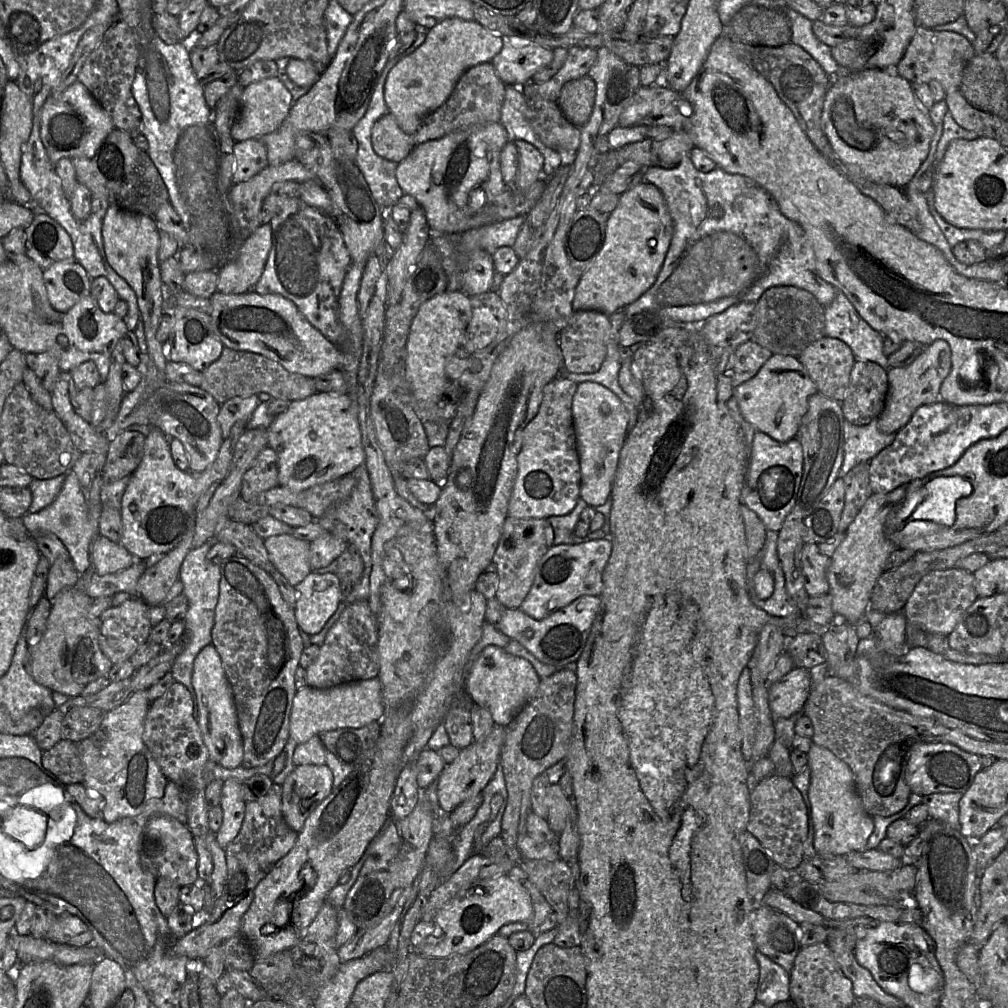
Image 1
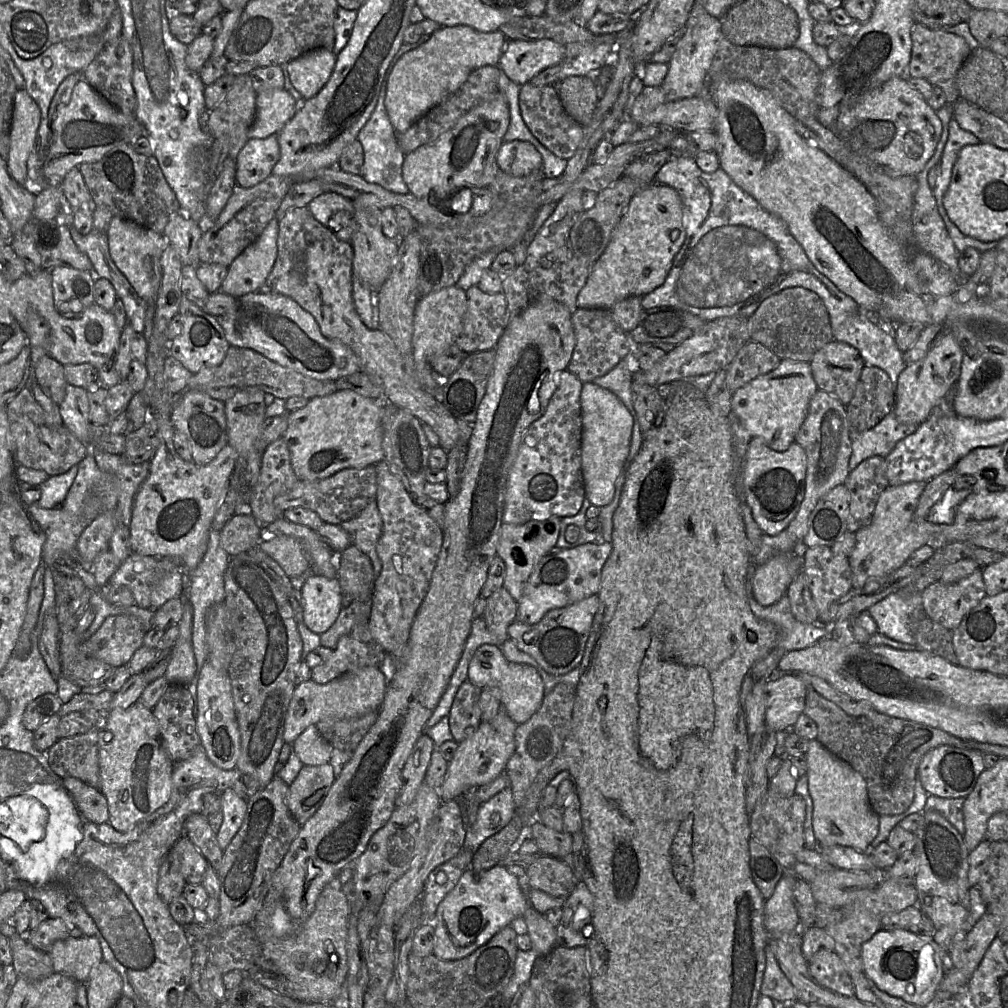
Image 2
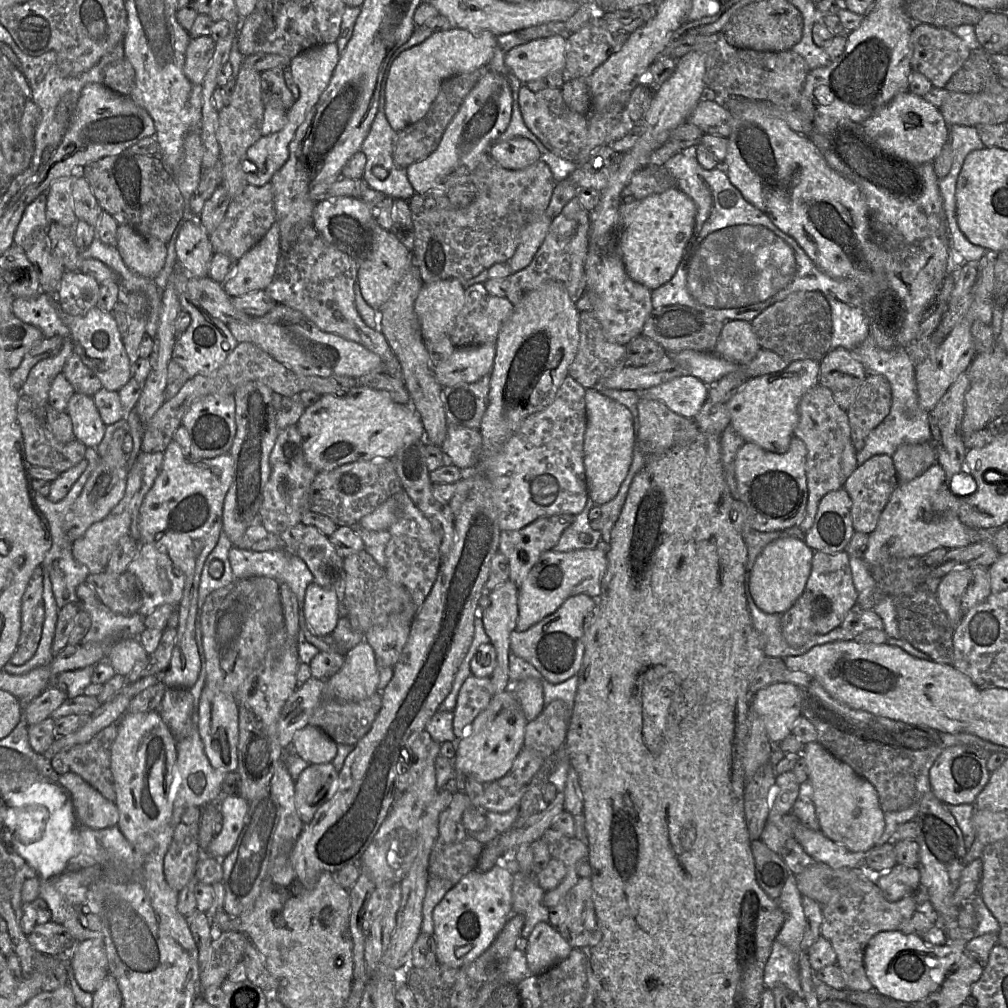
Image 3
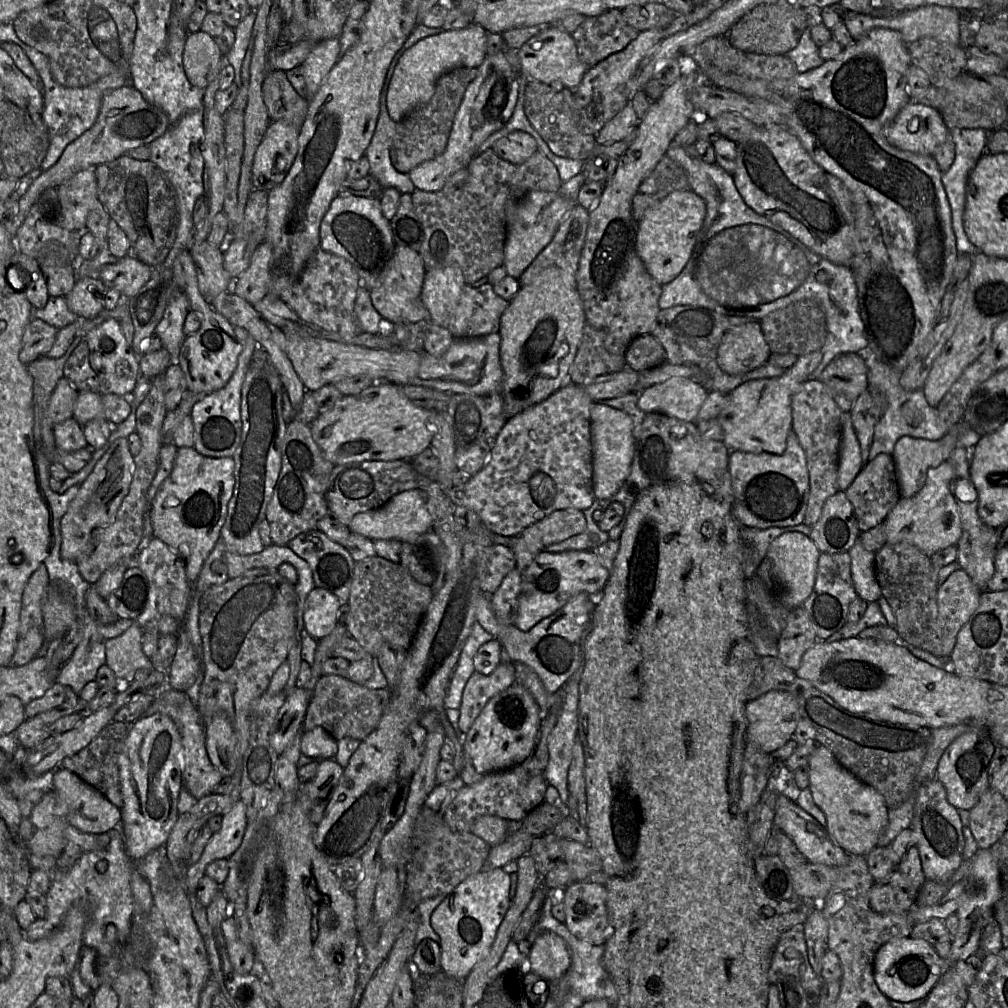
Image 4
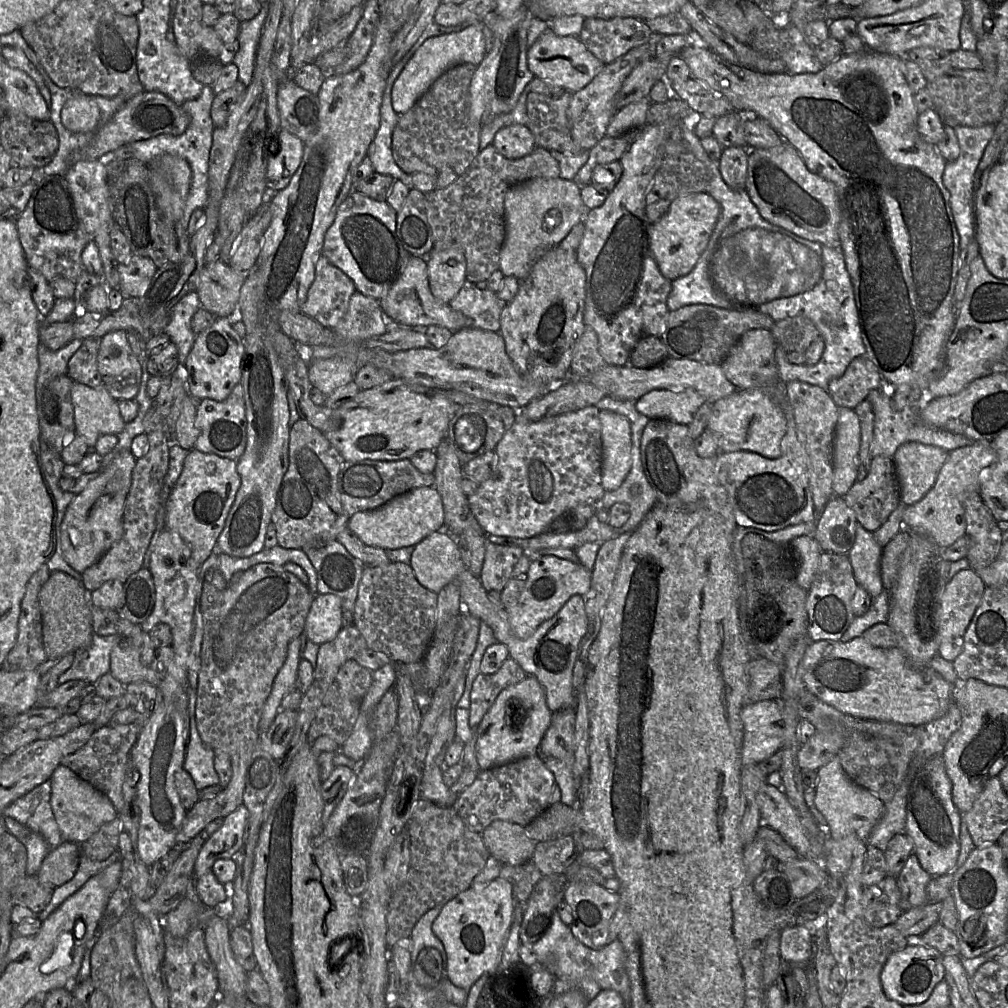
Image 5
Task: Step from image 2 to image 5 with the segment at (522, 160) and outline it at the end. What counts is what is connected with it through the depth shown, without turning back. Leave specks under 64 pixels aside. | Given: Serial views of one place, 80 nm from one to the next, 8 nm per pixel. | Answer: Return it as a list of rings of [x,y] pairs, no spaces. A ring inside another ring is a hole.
[[[512,124],[500,129],[496,133],[492,145],[508,159],[522,158],[537,147],[534,135],[523,124]]]

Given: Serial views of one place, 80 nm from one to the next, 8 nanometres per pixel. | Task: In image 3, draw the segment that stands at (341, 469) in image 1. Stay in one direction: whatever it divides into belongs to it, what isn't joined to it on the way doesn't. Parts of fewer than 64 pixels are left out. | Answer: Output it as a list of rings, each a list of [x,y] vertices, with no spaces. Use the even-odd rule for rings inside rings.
[[[359,385],[346,393],[321,396],[314,405],[304,410],[296,427],[302,438],[304,456],[318,472],[329,471],[357,461],[391,459],[404,445],[425,439],[424,426],[411,401],[409,404],[399,403],[385,391]]]

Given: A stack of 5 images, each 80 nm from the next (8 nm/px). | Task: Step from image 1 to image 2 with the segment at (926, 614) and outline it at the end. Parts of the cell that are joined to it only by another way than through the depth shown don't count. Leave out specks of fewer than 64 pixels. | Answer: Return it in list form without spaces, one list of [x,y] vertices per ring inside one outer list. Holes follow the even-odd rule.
[[[982,569],[956,583],[933,582],[921,592],[921,596],[927,615],[954,630],[964,616],[987,596]]]

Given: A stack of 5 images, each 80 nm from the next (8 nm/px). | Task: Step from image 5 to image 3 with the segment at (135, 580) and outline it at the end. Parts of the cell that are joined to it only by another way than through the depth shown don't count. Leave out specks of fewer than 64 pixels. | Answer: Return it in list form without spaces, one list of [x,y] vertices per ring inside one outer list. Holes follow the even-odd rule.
[[[106,572],[89,573],[84,584],[88,585],[98,599],[113,612],[129,616],[140,611],[143,588],[138,577],[130,572],[110,575]]]

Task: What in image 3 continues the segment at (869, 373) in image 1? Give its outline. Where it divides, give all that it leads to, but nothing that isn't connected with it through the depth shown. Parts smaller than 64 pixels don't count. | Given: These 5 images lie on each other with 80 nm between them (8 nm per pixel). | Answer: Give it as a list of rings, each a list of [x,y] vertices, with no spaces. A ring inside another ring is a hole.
[[[868,374],[846,411],[851,441],[857,451],[864,447],[867,436],[889,414],[891,403],[892,392],[888,380],[879,374]]]

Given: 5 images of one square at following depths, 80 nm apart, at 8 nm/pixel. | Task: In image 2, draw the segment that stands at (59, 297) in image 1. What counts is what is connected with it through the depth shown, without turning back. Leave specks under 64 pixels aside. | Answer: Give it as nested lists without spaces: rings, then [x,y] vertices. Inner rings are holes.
[[[58,266],[50,270],[53,298],[56,308],[63,314],[81,314],[95,303],[96,277],[90,271]]]

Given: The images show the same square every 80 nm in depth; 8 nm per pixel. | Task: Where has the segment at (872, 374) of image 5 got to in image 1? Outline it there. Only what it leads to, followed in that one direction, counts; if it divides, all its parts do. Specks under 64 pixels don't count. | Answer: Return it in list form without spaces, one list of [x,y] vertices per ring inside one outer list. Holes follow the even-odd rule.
[[[825,336],[808,345],[798,356],[818,392],[841,404],[856,358],[843,341]]]

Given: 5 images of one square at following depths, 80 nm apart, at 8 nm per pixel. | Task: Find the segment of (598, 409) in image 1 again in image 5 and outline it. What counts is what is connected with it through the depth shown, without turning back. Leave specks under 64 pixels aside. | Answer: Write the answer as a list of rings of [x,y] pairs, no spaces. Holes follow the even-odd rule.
[[[600,410],[602,440],[602,487],[616,490],[631,467],[631,427],[629,420],[616,412]]]

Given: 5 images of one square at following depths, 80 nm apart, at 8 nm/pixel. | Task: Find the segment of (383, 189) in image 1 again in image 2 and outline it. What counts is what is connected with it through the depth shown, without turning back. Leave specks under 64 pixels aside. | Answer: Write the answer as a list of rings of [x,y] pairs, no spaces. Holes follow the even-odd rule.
[[[423,34],[416,42],[409,44],[402,44],[399,50],[395,53],[383,77],[375,109],[373,110],[370,118],[363,126],[363,128],[359,131],[357,136],[357,139],[359,140],[364,153],[364,161],[359,175],[366,182],[377,184],[382,188],[397,194],[407,194],[410,192],[402,176],[402,164],[405,158],[405,154],[400,149],[397,143],[398,133],[391,125],[385,107],[387,80],[394,65],[400,59],[400,57],[403,54],[418,48],[426,41],[428,41],[429,38],[430,35]]]

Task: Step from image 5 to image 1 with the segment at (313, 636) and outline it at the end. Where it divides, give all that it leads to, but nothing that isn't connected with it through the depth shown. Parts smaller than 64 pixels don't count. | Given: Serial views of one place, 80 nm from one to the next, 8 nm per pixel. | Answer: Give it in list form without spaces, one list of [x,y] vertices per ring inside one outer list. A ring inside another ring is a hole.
[[[311,571],[295,589],[299,628],[309,635],[320,632],[342,601],[340,579],[336,573]]]

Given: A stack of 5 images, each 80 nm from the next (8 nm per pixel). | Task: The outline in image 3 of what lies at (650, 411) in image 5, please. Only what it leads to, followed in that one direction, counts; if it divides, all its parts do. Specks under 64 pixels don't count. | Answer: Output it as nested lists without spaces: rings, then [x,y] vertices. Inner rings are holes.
[[[683,375],[637,392],[640,398],[658,400],[672,412],[694,419],[708,398],[709,386],[691,375]]]

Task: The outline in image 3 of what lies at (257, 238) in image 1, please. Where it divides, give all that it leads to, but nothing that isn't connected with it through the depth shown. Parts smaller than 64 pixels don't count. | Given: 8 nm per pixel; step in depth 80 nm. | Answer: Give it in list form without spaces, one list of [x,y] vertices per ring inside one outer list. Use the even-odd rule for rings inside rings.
[[[274,222],[265,236],[237,261],[235,272],[223,283],[226,293],[239,297],[264,291],[273,280],[280,253],[279,226]]]

